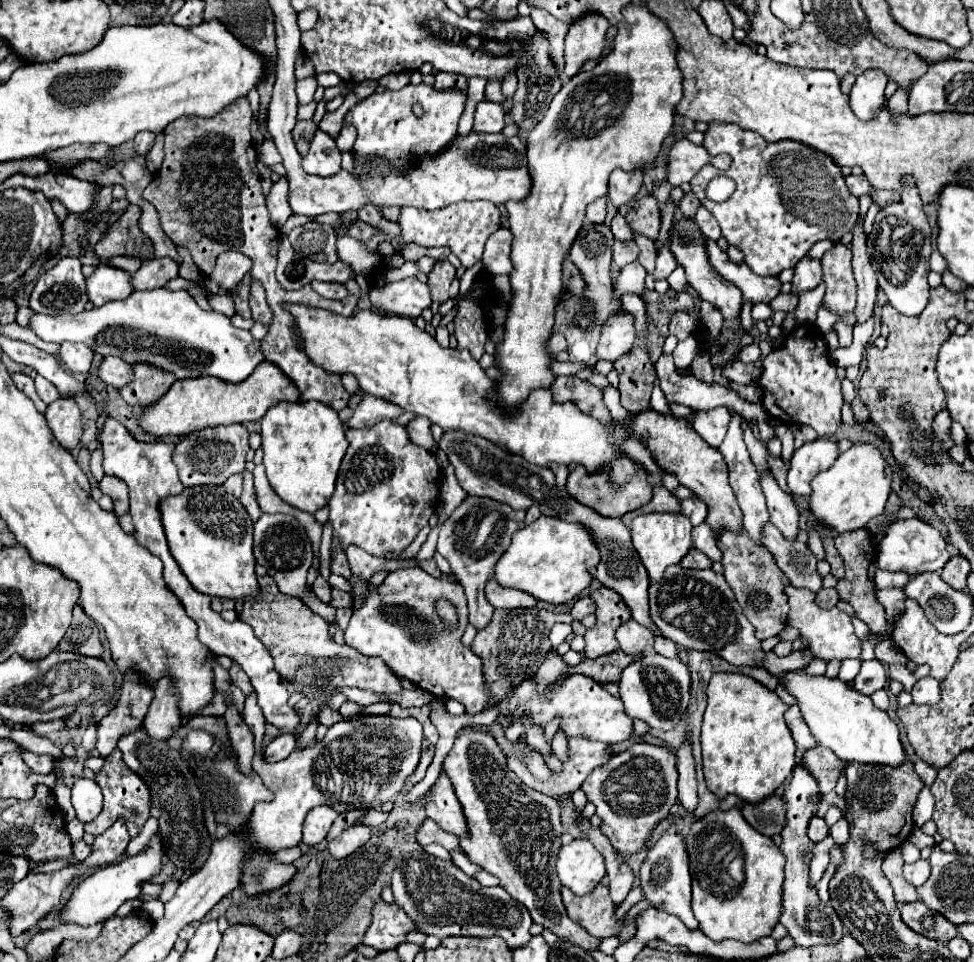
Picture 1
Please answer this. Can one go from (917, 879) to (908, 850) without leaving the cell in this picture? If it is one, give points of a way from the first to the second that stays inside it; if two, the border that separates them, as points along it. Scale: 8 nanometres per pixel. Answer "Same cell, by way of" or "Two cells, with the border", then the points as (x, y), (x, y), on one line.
Two cells, with the border (904, 864), (913, 864), (913, 862), (917, 862), (917, 860), (921, 859)

